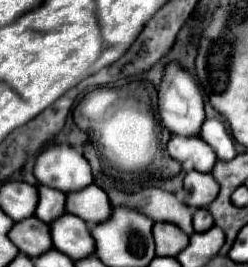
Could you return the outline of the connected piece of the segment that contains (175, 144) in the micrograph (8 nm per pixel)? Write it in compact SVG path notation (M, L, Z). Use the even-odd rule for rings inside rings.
M170 135L168 153L180 161L185 172L196 170L208 173L216 163L214 149L200 135Z

